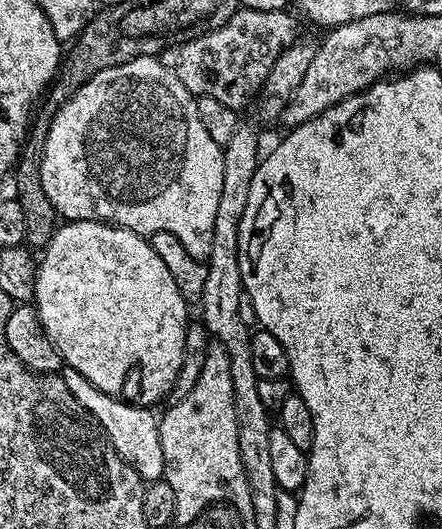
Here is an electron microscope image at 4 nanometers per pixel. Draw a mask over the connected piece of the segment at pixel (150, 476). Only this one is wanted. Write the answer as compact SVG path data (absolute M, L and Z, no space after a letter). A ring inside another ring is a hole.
M64 366L61 376L67 389L102 428L111 441L113 448L121 457L132 465L141 475L144 482L150 483L160 479L165 474L163 465L162 442L159 439L158 416L153 415L153 411L147 407L135 406L118 396L103 393L95 385L91 384L87 378L83 377L78 370Z

